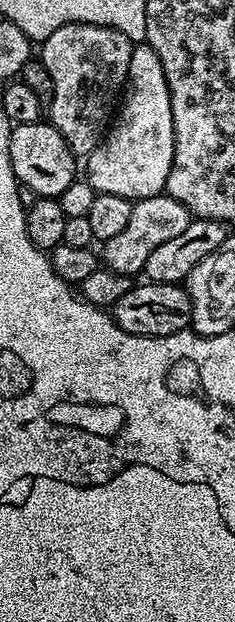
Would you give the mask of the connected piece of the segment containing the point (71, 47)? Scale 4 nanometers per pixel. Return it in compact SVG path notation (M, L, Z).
M71 23L54 29L38 51L39 62L54 81L50 122L62 133L73 155L87 157L104 138L125 90L133 44L118 29L89 23Z

